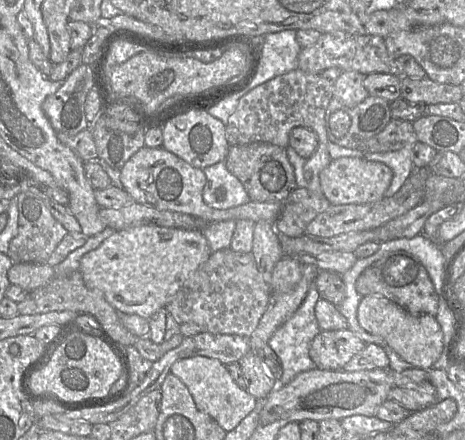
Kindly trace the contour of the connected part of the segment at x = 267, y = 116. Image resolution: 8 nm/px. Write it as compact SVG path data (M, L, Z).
M295 69L256 86L240 98L235 111L228 118L225 128L229 146L265 142L286 148L289 146L290 131L294 127L313 130L317 135L318 146L306 160L303 174L307 181L307 189L315 195L323 195L319 174L332 160L327 150L329 140L325 115L333 98L334 82L321 74L308 74Z

